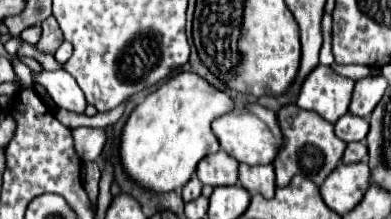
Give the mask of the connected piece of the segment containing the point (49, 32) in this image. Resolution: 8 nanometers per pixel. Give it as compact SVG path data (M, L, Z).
M49 16L43 24L43 36L41 40L35 44L35 48L41 54L55 54L55 50L61 46L63 38L61 38L61 28L57 26L57 20L53 16Z

